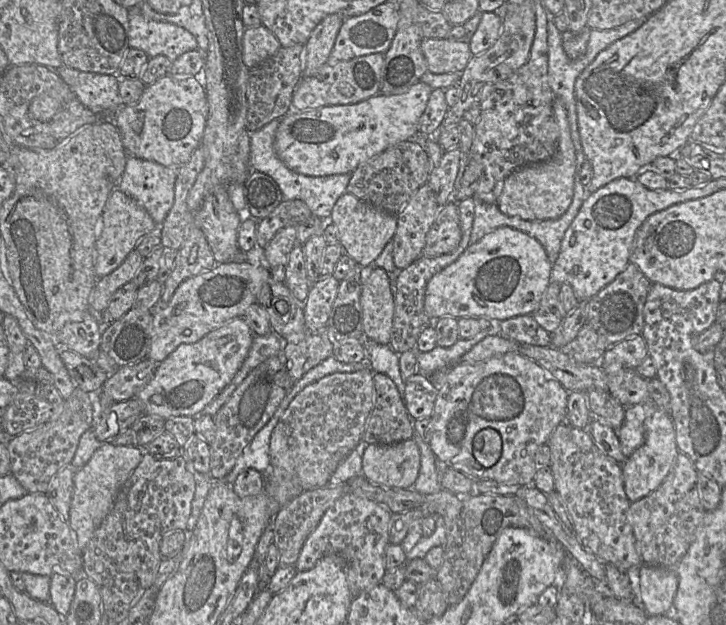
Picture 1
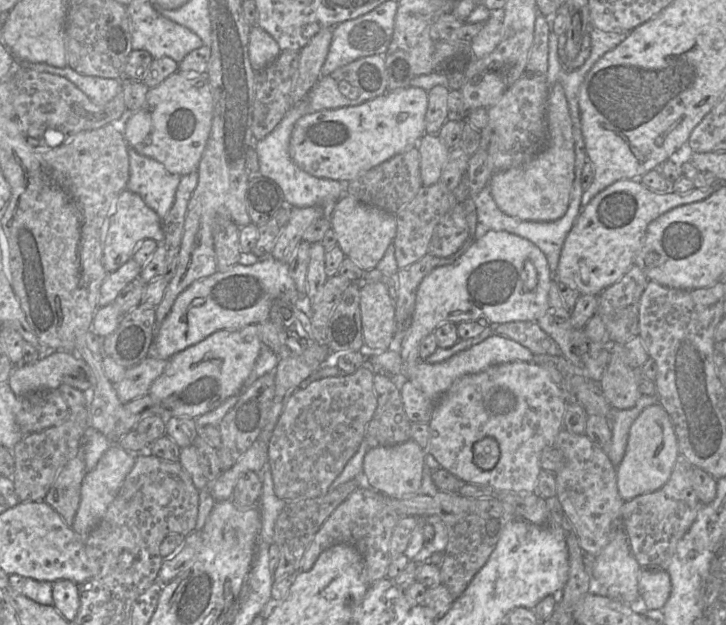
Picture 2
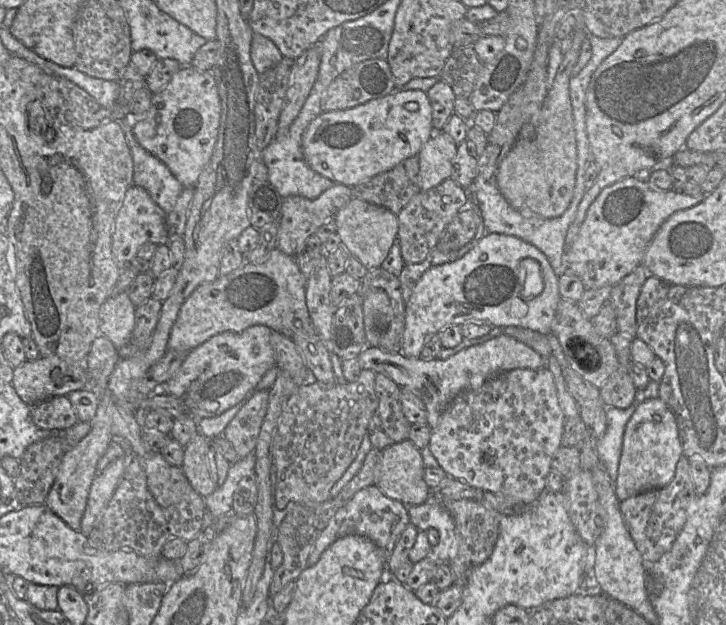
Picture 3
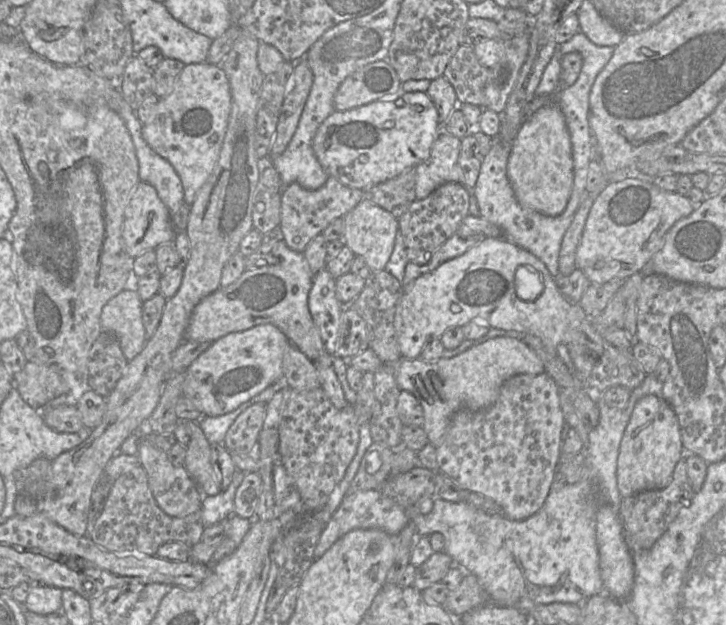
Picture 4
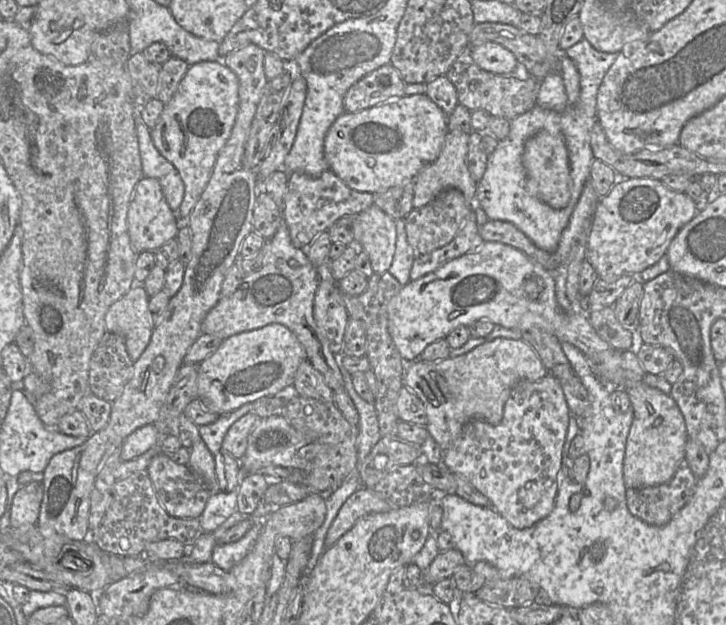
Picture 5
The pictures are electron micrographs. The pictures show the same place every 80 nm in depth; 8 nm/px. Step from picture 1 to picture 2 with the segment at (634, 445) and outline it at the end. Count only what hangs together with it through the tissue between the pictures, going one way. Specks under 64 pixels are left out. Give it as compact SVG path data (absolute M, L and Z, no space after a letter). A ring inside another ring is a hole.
M657 394L653 398L642 399L638 406L630 409L618 410L612 408L609 419L612 438L606 454L616 468L625 455L631 425L645 408L655 403L658 403Z

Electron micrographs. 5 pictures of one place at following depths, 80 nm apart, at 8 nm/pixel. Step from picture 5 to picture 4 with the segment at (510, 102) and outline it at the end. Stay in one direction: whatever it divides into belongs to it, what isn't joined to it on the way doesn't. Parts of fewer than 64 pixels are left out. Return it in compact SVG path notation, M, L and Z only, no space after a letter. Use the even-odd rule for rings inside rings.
M460 45L449 61L443 77L453 86L458 103L485 108L485 84L489 69L481 65L474 48Z

